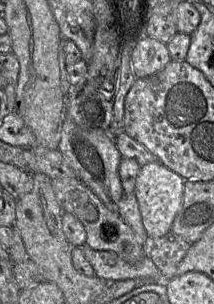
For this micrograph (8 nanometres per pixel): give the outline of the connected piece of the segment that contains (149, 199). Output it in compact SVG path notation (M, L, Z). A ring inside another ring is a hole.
M160 161L141 166L136 178L134 193L141 212L142 222L149 238L159 238L171 231L173 221L181 209L185 179Z

